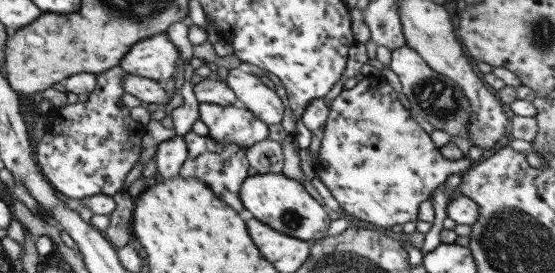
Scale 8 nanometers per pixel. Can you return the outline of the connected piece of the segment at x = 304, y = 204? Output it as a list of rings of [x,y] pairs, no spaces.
[[[256,173],[243,179],[239,185],[239,198],[246,214],[279,231],[282,235],[310,242],[320,239],[327,232],[330,218],[301,183],[288,179],[281,173]]]

